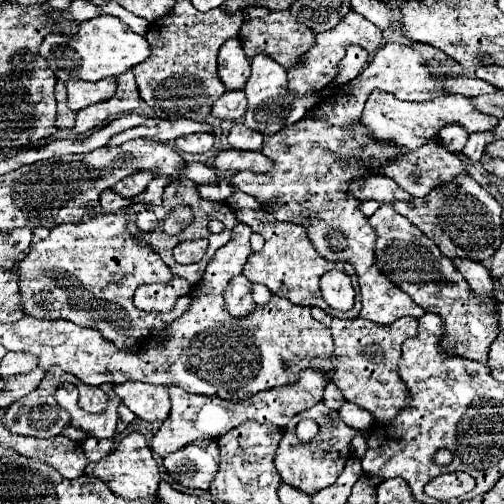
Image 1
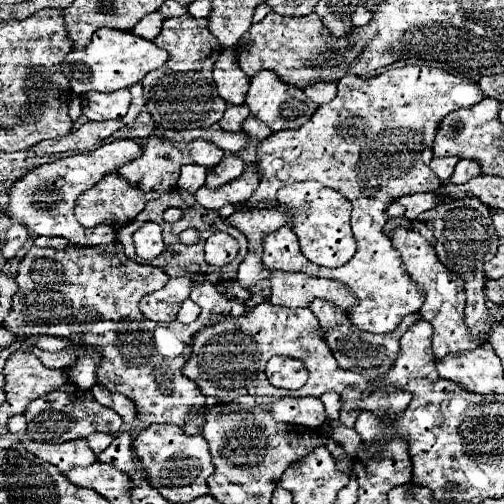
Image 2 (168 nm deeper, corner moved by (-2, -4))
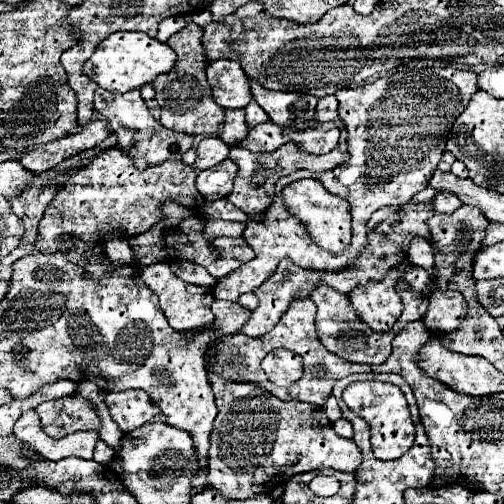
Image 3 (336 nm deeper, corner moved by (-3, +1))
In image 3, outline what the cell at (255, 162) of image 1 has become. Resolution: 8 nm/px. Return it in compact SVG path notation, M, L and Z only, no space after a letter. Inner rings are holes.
M229 159L223 163L203 169L197 175L197 191L207 199L207 201L217 201L227 197L233 191L233 179L237 175L237 165Z

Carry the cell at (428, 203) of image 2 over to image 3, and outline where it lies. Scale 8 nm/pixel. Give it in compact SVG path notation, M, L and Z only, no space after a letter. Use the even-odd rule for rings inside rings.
M437 193L433 207L437 209L437 213L453 213L455 209L459 209L463 203L457 195L453 193Z

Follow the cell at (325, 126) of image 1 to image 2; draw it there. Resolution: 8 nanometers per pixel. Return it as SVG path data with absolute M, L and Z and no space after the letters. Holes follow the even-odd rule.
M418 64L396 66L374 78L348 74L340 78L336 98L320 106L314 112L314 118L308 120L302 128L274 132L268 138L264 138L256 150L256 166L260 170L260 182L252 198L244 206L274 208L276 192L282 186L294 182L320 182L322 186L340 192L344 198L352 202L352 232L358 242L358 252L348 264L344 264L342 268L324 268L324 266L316 266L314 262L308 262L308 258L304 258L300 250L300 244L296 242L296 232L292 230L292 226L282 226L278 232L264 238L264 262L266 262L264 266L304 272L308 276L334 278L348 284L350 290L358 296L358 306L352 312L348 312L348 316L354 326L366 332L374 332L374 334L392 332L404 316L418 312L418 308L424 302L424 296L406 274L400 254L392 248L390 238L382 232L384 222L388 220L384 208L392 204L398 196L414 194L414 192L434 192L442 184L440 178L428 166L432 160L432 140L436 134L436 126L444 118L444 114L458 108L474 106L474 88L480 88L478 82L456 78L442 68L430 68Z

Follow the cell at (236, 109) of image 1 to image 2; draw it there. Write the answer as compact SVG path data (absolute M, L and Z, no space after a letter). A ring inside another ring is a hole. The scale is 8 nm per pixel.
M228 104L226 112L224 112L224 118L218 122L218 126L222 130L232 130L232 132L238 132L242 130L242 122L250 116L250 110L246 104L240 104L240 106L232 106Z

